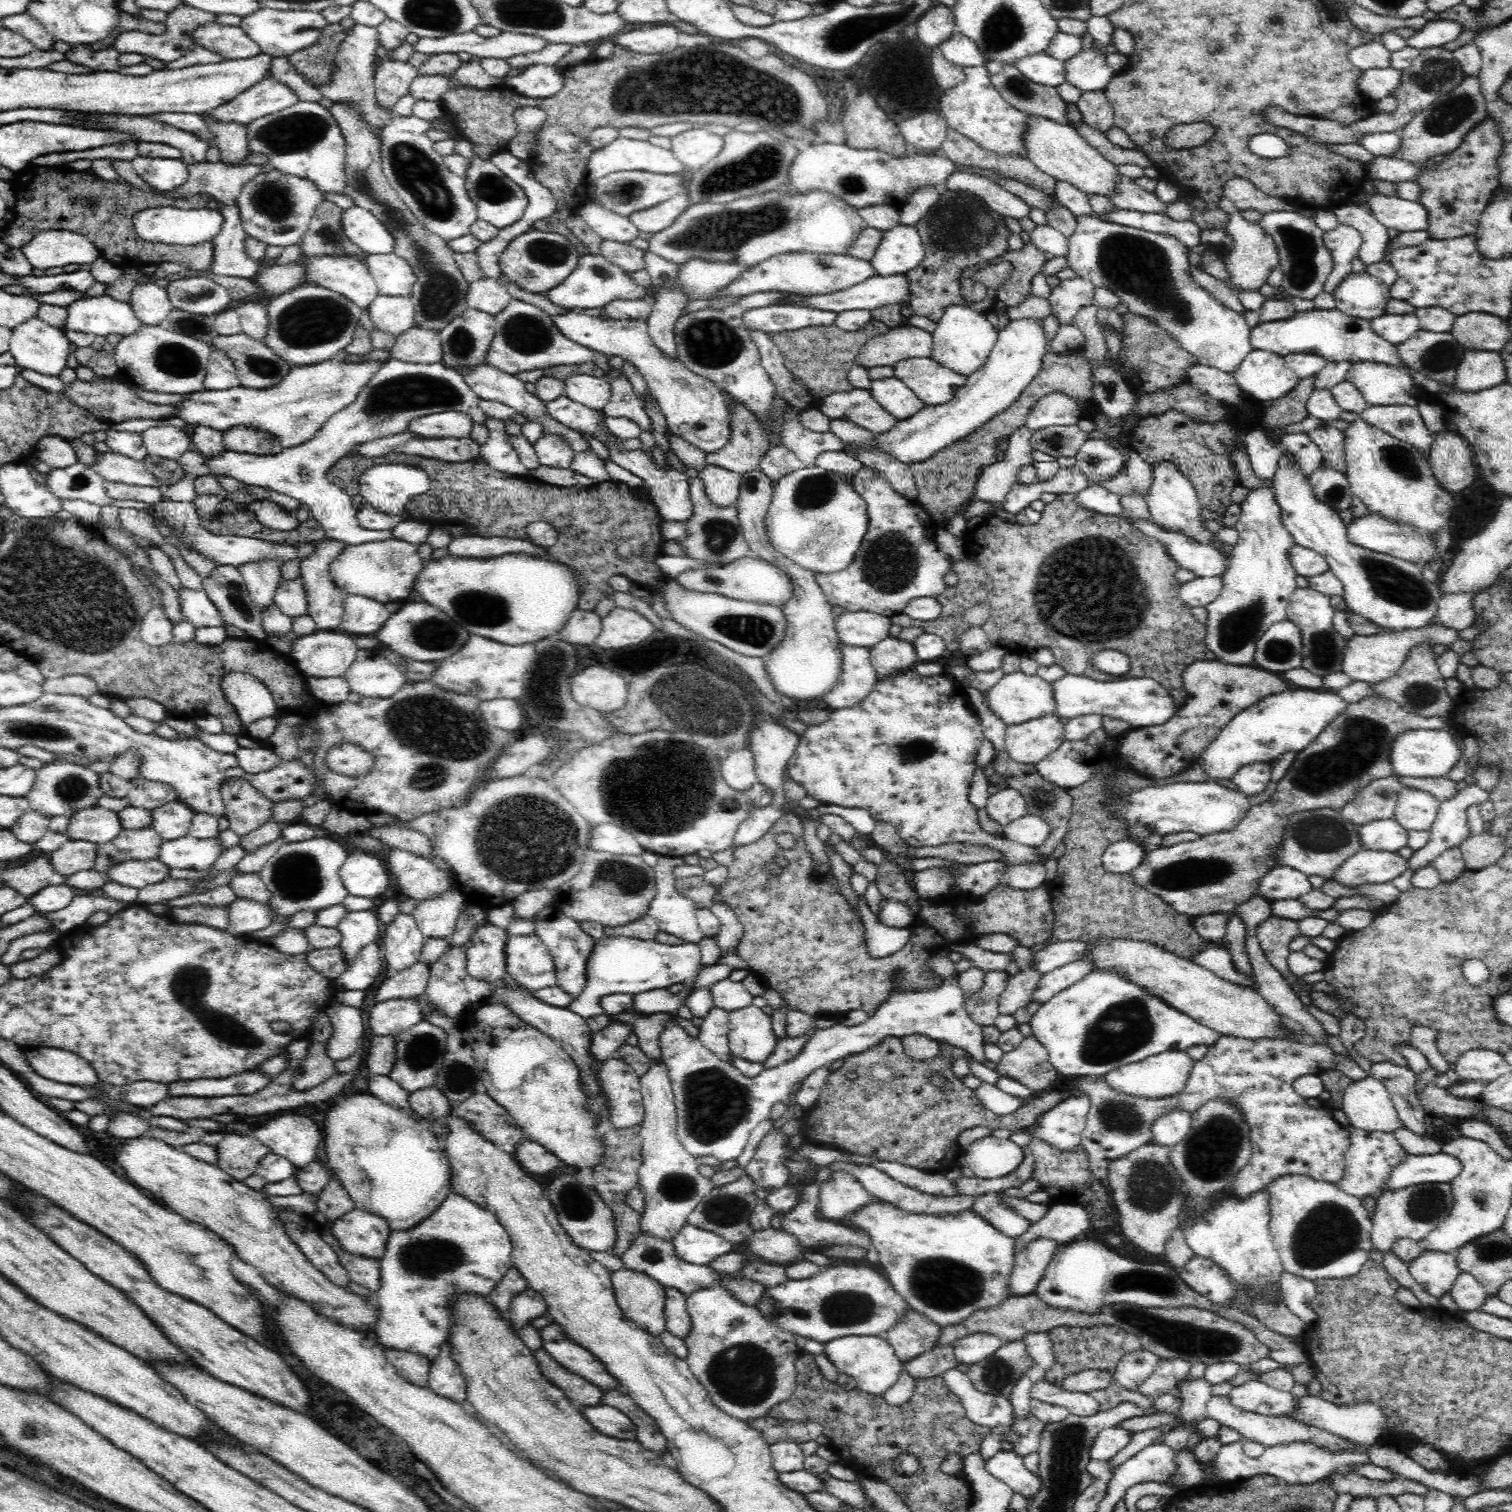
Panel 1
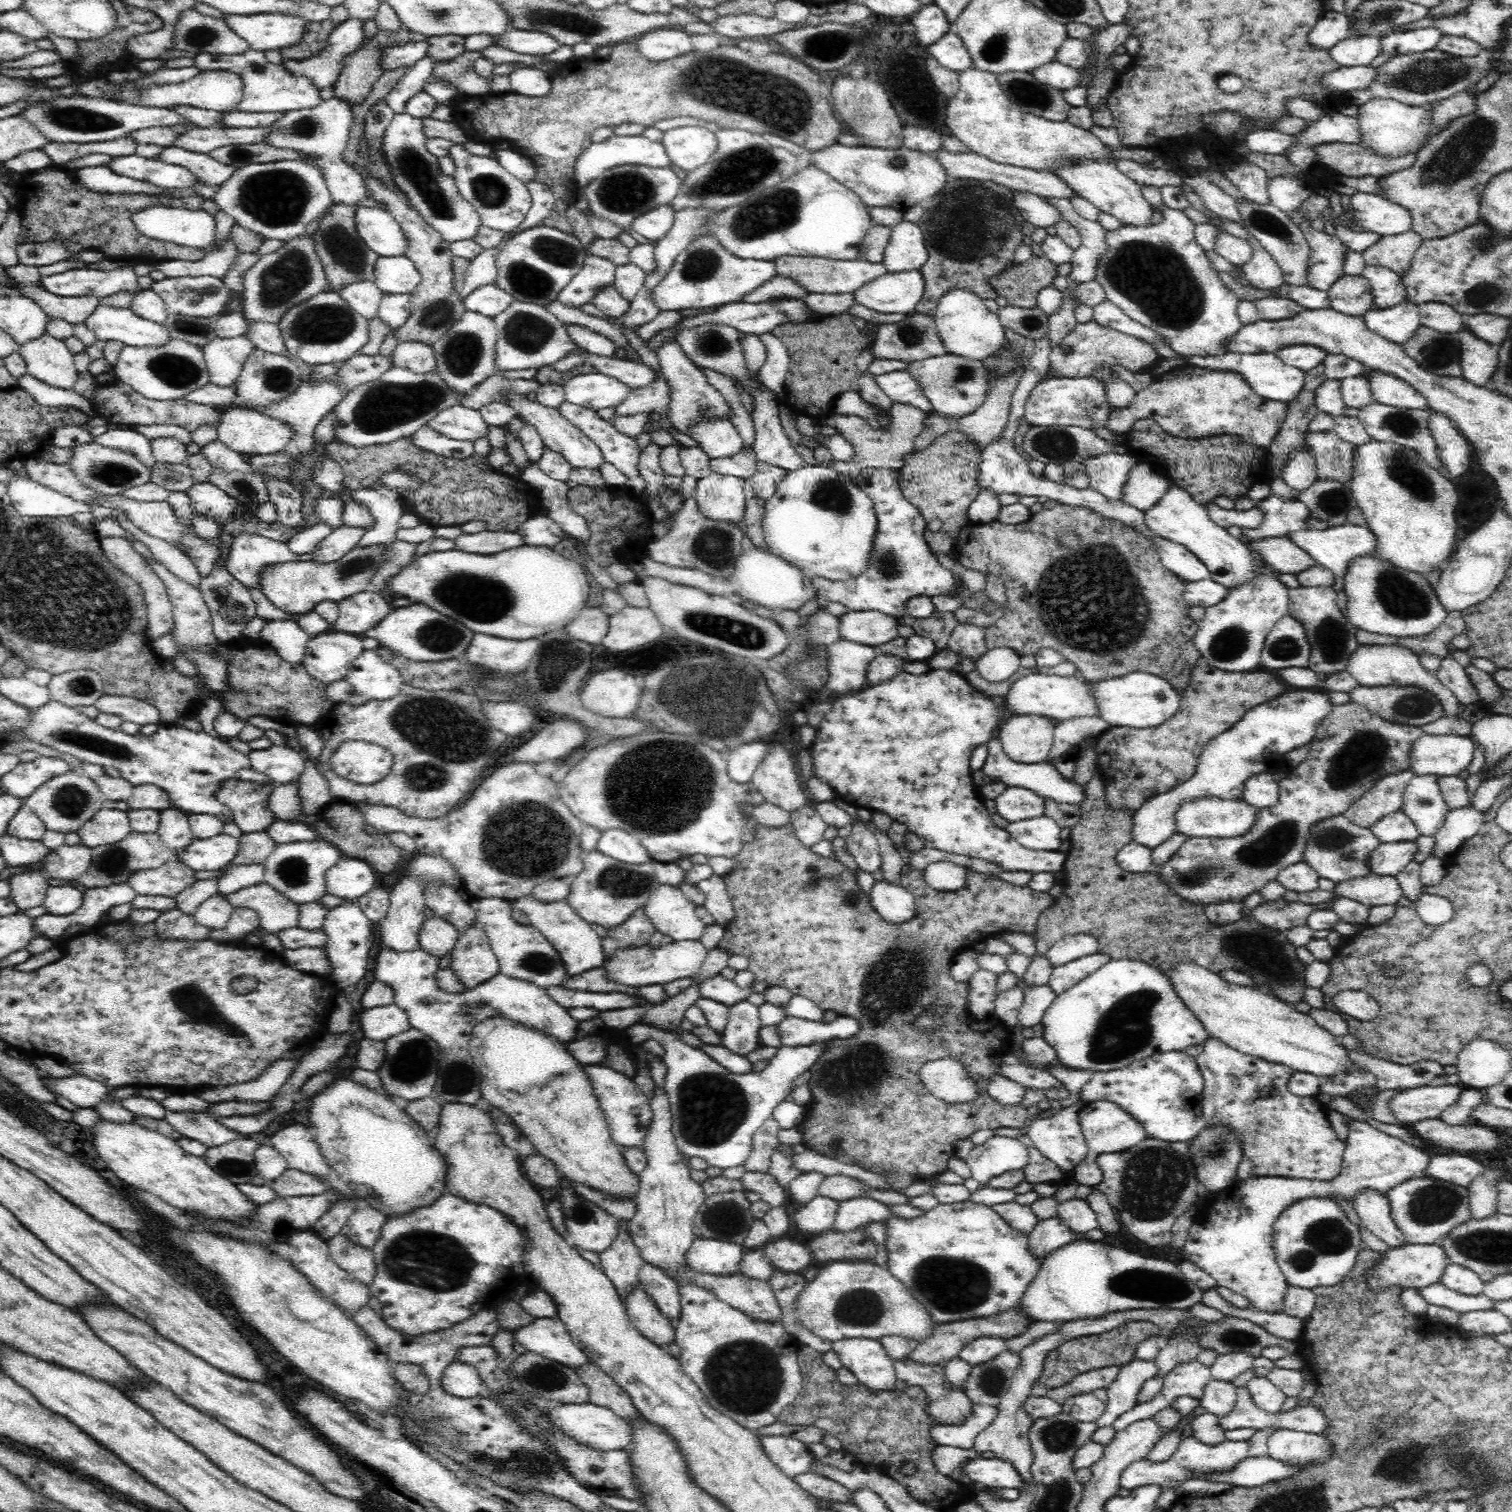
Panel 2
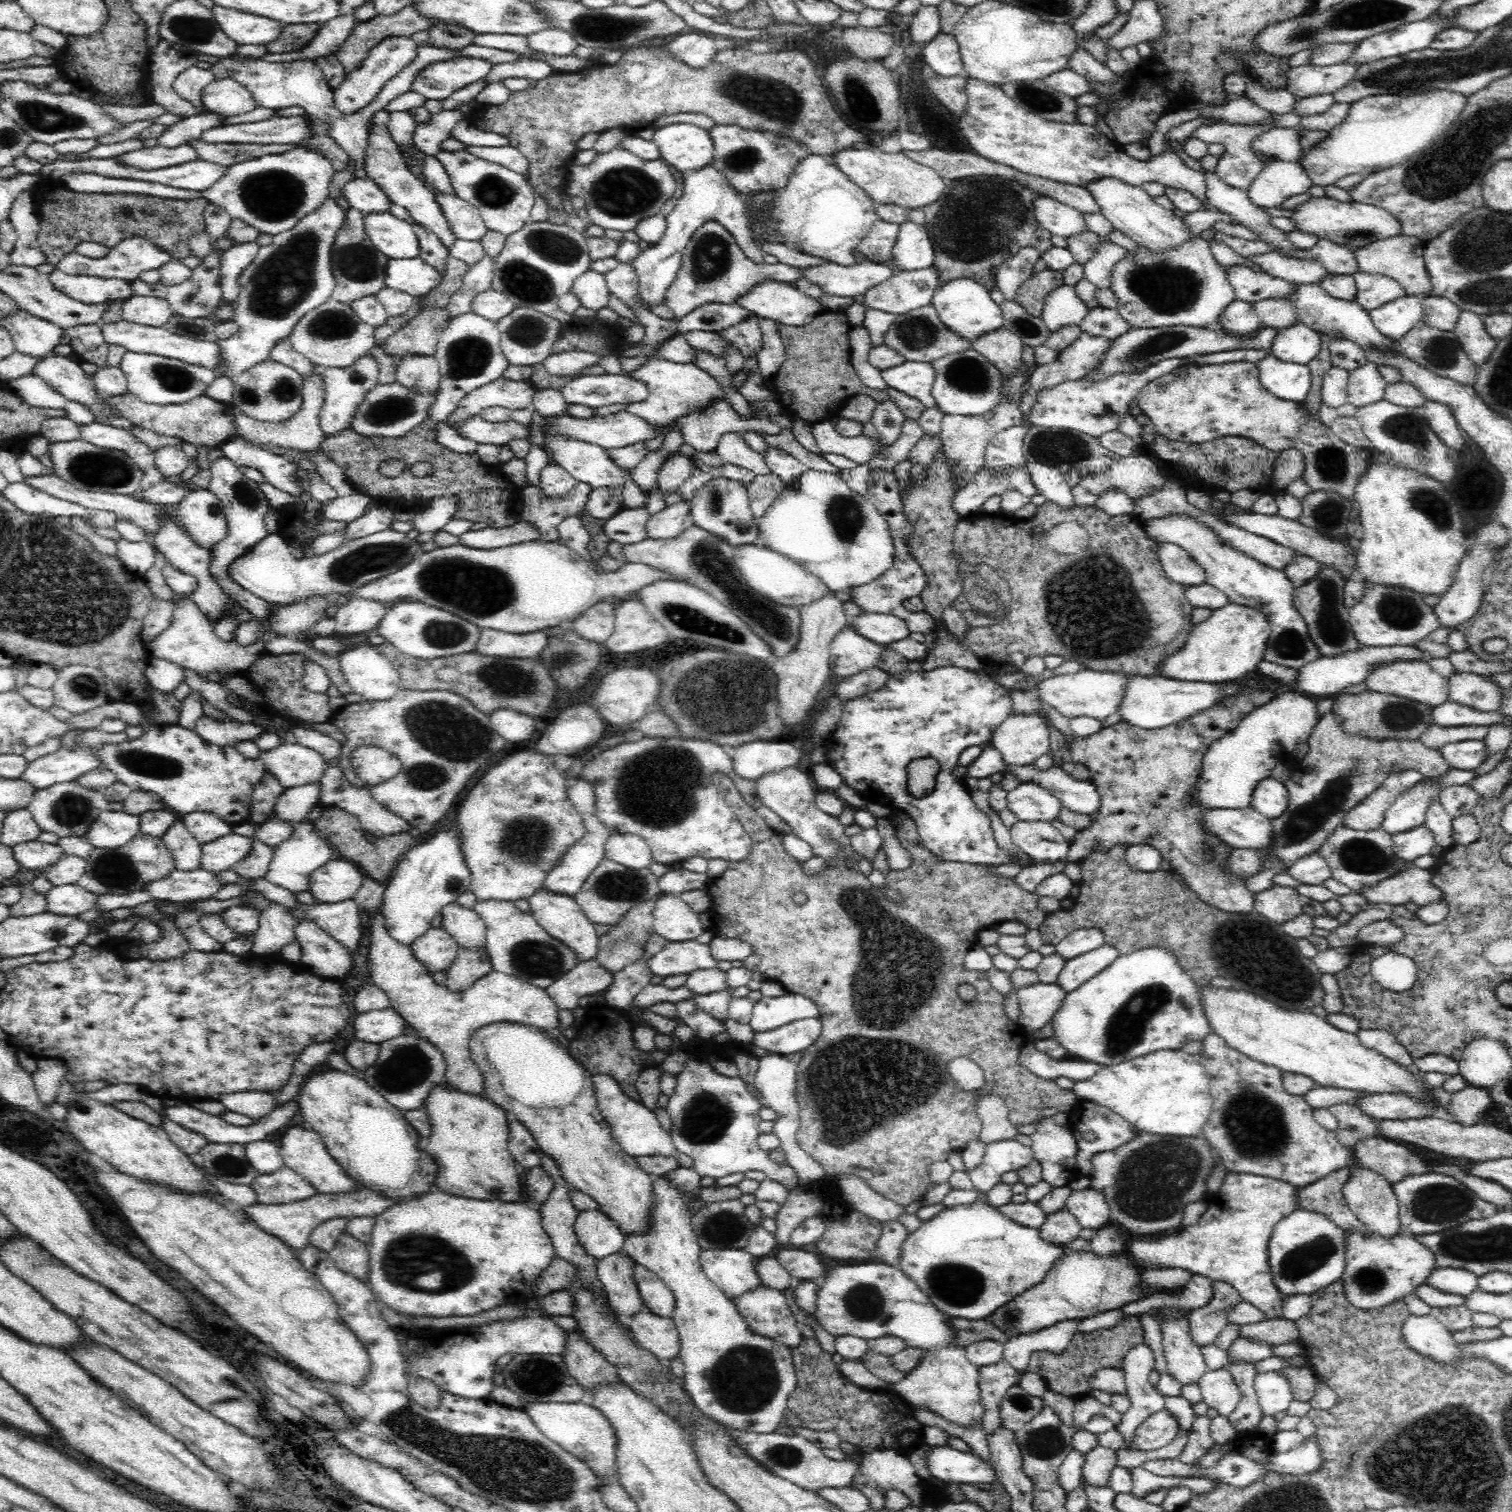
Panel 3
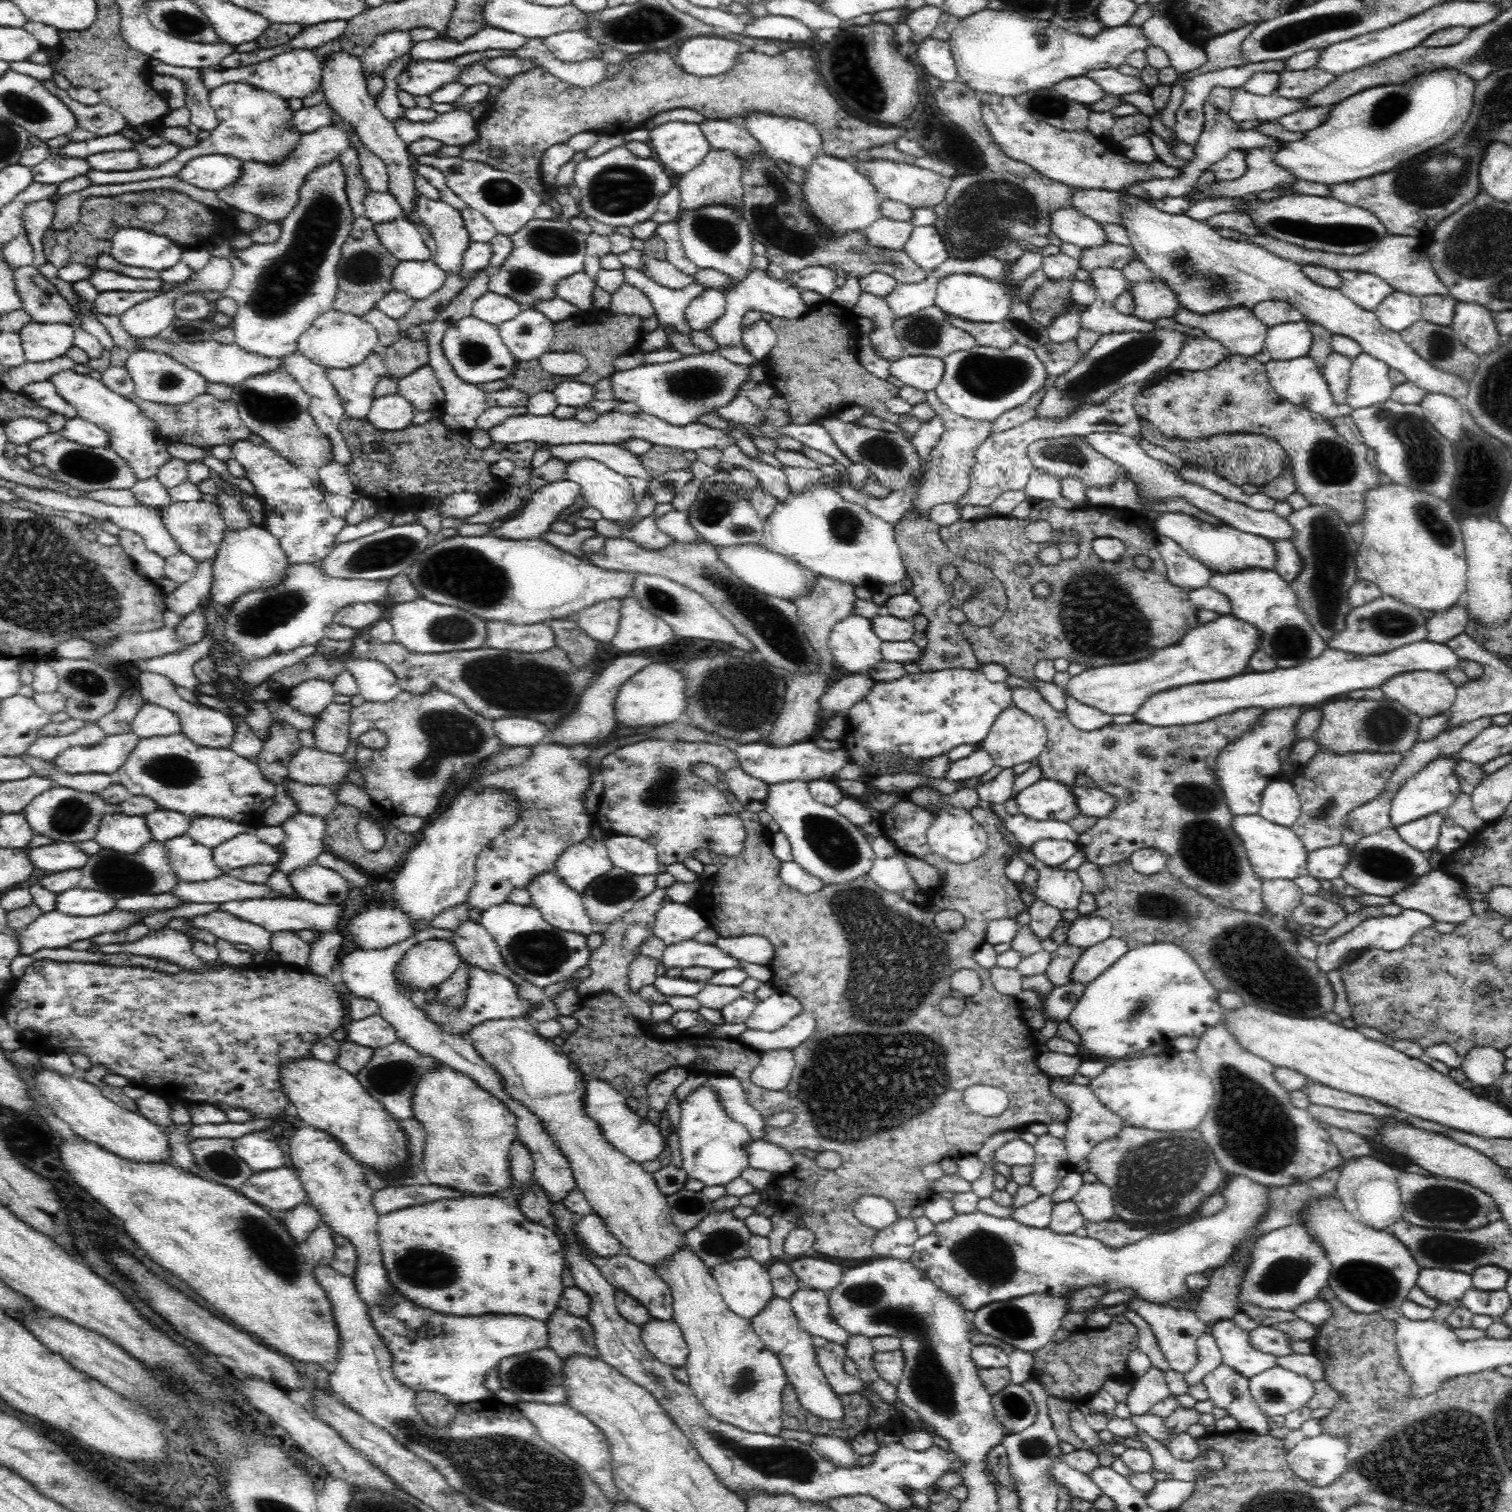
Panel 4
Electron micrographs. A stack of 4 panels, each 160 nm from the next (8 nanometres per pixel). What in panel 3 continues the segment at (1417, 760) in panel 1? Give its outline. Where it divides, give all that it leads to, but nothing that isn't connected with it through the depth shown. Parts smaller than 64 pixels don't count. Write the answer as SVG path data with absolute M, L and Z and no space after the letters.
M1483 738L1447 744L1439 752L1452 768L1466 771L1474 771L1490 756Z

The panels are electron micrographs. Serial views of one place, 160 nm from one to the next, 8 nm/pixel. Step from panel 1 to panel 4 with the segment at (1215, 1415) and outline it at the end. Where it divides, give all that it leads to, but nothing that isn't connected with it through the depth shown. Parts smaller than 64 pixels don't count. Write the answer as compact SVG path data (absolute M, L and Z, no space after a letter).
M1220 1364L1203 1378L1203 1383L1216 1407L1223 1408L1239 1422L1241 1430L1268 1435L1264 1415L1248 1390L1249 1379L1227 1364Z

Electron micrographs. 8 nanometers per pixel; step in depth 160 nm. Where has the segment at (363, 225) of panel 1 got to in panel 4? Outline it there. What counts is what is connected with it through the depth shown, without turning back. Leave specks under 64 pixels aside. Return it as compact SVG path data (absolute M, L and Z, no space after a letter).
M404 218L375 225L380 242L400 261L431 259L430 249L414 222Z

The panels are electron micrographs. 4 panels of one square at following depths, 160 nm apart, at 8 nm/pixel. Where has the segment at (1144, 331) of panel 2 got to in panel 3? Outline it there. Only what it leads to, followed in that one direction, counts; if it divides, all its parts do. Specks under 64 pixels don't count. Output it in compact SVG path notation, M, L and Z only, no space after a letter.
M1096 307L1089 309L1078 328L1082 333L1112 342L1118 336L1124 335L1131 326L1116 309Z

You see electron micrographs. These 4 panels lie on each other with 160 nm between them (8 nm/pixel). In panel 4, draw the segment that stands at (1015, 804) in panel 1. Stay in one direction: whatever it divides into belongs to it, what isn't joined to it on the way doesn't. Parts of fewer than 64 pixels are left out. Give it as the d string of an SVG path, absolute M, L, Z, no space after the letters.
M1037 780L1023 788L1015 798L1019 812L1033 820L1058 820L1069 823L1082 816L1071 787L1056 780Z

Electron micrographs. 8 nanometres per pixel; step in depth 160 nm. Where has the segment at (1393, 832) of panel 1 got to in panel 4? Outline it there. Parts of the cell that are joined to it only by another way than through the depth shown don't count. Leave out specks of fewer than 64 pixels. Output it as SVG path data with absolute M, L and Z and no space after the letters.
M1459 753L1442 754L1436 756L1434 760L1430 760L1420 772L1416 772L1414 776L1408 778L1402 788L1395 792L1392 799L1390 809L1392 828L1425 818L1435 814L1435 812L1445 812L1445 808L1448 808L1454 802L1454 799L1463 792L1455 773L1455 768L1460 761L1466 760L1461 760Z

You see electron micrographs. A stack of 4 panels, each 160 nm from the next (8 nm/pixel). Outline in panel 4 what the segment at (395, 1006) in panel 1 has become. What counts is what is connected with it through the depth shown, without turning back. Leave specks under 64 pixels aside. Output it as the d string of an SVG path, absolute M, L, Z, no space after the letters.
M377 1013L362 1021L345 1025L346 1041L375 1051L397 1042L395 1029Z

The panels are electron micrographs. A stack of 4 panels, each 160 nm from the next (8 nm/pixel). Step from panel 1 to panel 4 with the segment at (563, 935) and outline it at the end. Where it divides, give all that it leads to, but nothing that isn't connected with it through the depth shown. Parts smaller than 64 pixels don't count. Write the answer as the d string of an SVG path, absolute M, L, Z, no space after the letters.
M555 868L534 876L526 888L532 904L540 910L548 924L586 936L592 933L591 918L587 915L582 893L572 890Z

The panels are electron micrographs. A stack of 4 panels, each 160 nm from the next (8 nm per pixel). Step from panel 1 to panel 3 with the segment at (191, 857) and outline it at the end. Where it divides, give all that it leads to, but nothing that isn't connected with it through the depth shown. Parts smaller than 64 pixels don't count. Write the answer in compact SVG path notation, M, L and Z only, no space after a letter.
M230 833L214 842L203 844L201 868L219 873L230 870L250 852L254 837Z

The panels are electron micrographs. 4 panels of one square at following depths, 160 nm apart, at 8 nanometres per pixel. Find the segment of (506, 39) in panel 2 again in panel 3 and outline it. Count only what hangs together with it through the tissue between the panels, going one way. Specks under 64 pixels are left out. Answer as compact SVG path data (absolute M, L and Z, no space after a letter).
M554 27L527 36L527 41L532 51L555 56L574 56L579 45L573 34Z

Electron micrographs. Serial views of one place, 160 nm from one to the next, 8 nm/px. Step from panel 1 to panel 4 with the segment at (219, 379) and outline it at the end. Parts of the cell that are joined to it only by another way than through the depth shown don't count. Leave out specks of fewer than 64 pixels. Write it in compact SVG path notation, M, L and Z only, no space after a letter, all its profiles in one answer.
M339 156L326 162L326 164L320 164L316 166L310 174L304 176L304 182L302 182L302 187L299 189L299 200L296 204L296 207L290 211L290 214L282 222L282 234L280 238L272 244L256 244L252 243L248 248L244 250L236 250L232 248L229 254L229 261L233 264L233 276L228 282L228 286L224 290L195 290L192 292L186 292L187 295L201 295L203 298L208 300L208 303L213 303L219 300L220 298L232 298L232 300L238 303L238 310L234 315L230 323L230 328L233 329L236 345L244 349L246 352L251 352L252 354L260 354L262 356L267 356L268 358L281 358L283 356L294 354L298 352L298 340L303 332L306 332L307 328L310 328L310 325L318 316L328 312L333 308L334 296L338 292L338 277L337 277L337 268L338 263L340 262L342 256L342 245L344 241L348 238L350 231L353 227L354 215L352 208L350 207L350 201L348 201L348 195L346 195L346 175L340 162Z

